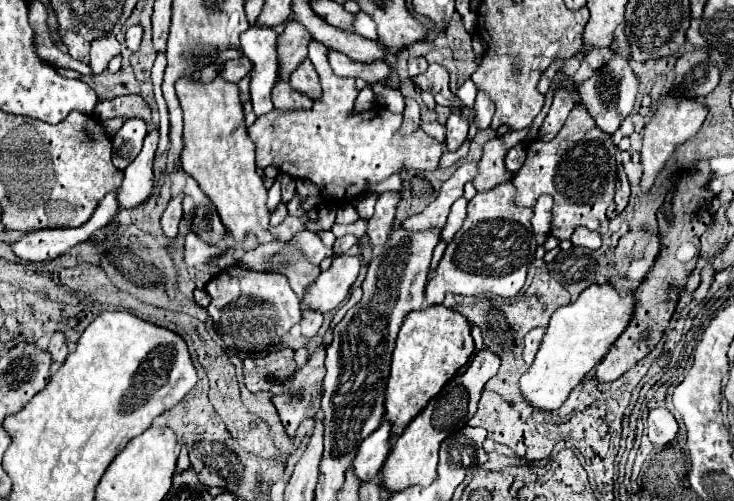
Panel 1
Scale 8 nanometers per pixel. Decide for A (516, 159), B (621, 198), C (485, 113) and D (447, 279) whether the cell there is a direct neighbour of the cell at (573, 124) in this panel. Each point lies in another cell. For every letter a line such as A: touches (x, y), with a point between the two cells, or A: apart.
A: touches (524, 160)
B: touches (614, 194)
C: apart
D: touches (516, 195)

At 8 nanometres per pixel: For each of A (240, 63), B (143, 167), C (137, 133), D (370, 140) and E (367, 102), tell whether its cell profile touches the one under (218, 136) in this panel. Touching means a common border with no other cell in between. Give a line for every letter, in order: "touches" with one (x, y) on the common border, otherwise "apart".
A: touches (227, 81)
B: apart
C: apart
D: touches (254, 146)
E: apart

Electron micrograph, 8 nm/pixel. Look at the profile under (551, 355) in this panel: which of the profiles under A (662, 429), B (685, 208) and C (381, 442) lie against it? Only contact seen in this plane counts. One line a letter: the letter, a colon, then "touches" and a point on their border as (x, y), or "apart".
A: apart
B: touches (623, 330)
C: apart

